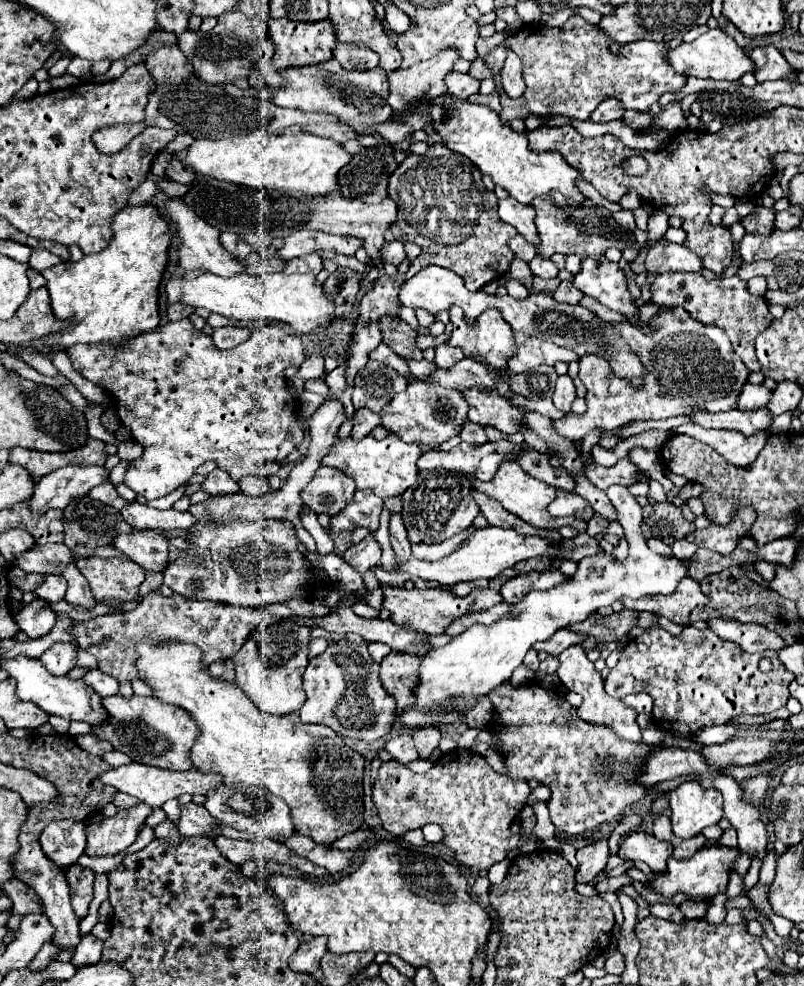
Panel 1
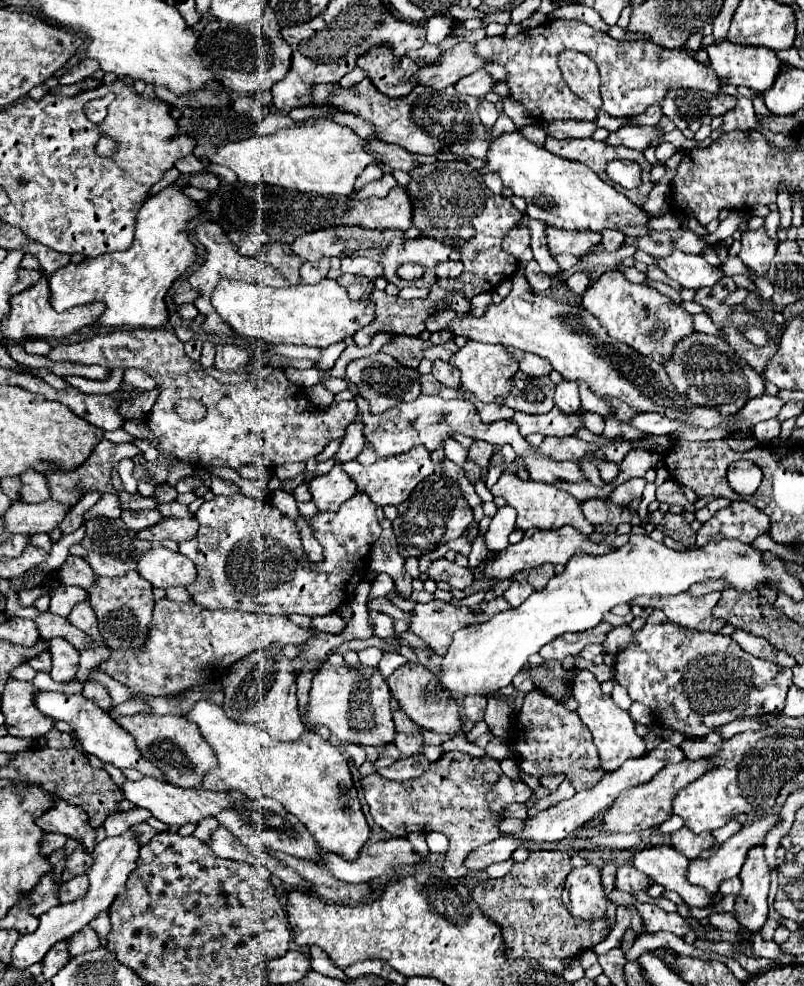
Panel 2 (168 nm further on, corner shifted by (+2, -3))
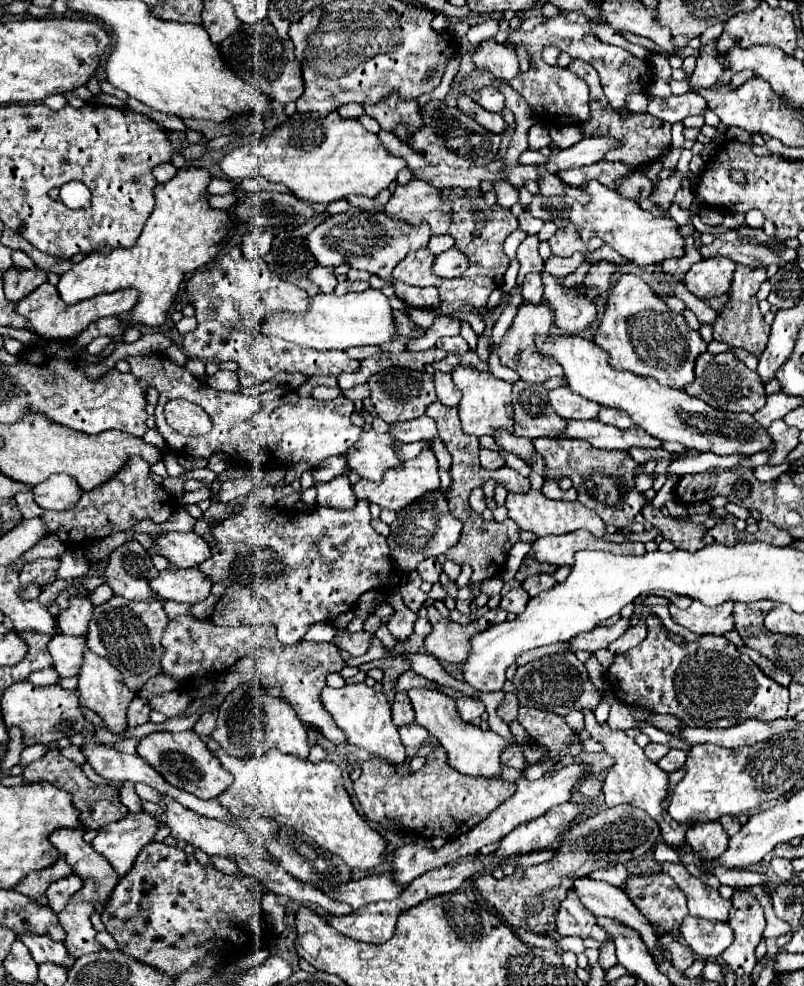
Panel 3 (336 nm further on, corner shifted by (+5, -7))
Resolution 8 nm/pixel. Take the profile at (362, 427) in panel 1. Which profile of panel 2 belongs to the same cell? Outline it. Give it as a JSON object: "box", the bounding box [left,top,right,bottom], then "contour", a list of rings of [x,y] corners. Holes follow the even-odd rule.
{"box":[335,420,365,464],"contour":[[[361,420],[351,424],[345,432],[345,438],[341,440],[341,446],[335,454],[335,462],[341,464],[341,462],[349,462],[349,460],[355,460],[357,454],[363,450],[365,446],[365,438],[363,438],[363,424]]]}

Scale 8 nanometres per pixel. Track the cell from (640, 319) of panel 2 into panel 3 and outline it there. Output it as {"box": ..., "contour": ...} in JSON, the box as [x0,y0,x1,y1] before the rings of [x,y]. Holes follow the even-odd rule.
{"box":[594,274,706,390],"contour":[[[622,274],[612,286],[594,342],[610,352],[614,368],[658,378],[678,390],[694,380],[694,358],[706,350],[700,332],[692,330],[682,314],[670,310],[638,274]]]}

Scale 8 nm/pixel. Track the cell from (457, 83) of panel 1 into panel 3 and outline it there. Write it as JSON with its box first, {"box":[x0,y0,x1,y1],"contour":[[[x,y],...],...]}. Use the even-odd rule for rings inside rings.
{"box":[472,86,504,112],"contour":[[[484,86],[480,90],[474,90],[472,100],[478,102],[484,110],[490,110],[490,112],[500,112],[504,108],[504,96],[494,86]]]}

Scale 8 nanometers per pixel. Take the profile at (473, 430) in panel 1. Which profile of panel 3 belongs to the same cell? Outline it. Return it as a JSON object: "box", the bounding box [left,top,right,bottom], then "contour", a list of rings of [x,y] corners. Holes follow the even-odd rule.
{"box":[480,450,504,470],"contour":[[[480,450],[480,462],[488,470],[496,470],[496,468],[504,466],[504,460],[500,458],[500,454],[492,452],[492,450]]]}

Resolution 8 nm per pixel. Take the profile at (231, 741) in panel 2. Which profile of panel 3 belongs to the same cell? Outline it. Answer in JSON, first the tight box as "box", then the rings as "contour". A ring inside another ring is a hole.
{"box":[214,748,386,870],"contour":[[[218,748],[214,756],[234,776],[234,784],[216,798],[232,816],[262,806],[262,816],[310,836],[316,844],[340,856],[350,868],[368,870],[384,862],[386,840],[354,810],[338,764],[330,760],[312,764],[310,760],[282,754],[276,748],[250,758],[236,758]]]}

